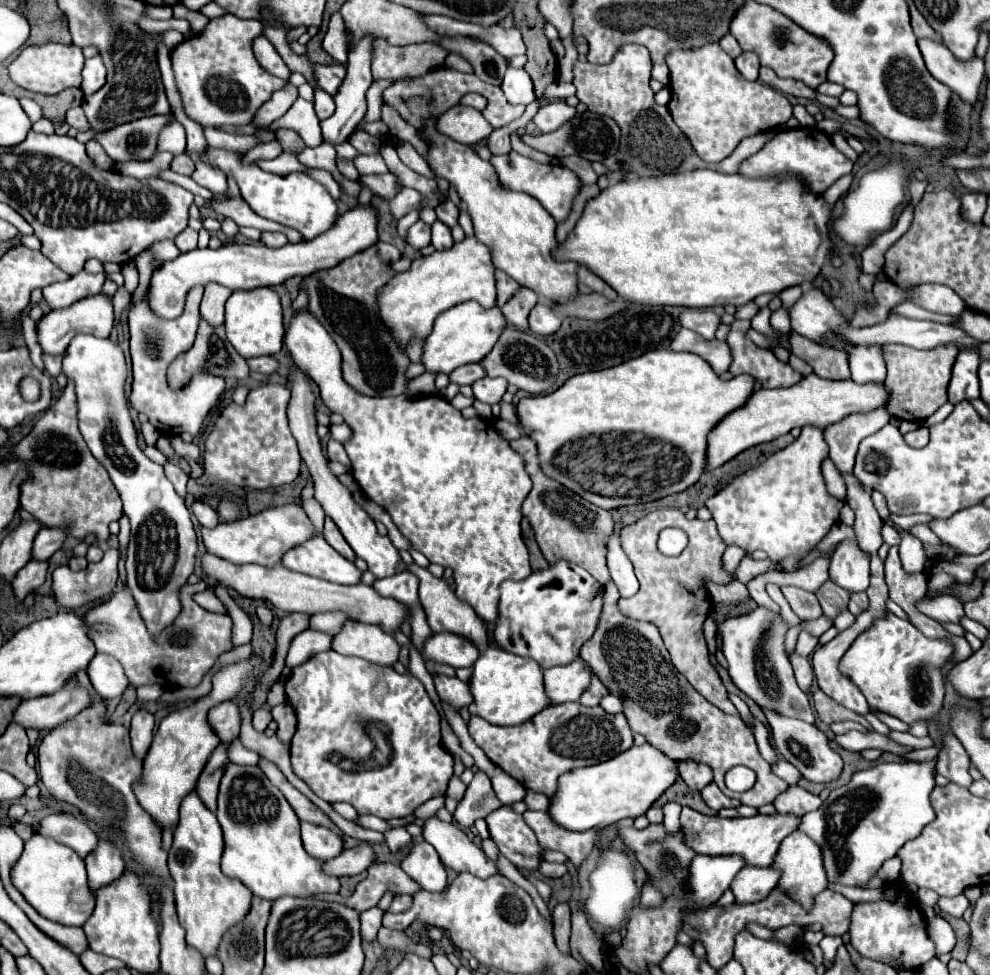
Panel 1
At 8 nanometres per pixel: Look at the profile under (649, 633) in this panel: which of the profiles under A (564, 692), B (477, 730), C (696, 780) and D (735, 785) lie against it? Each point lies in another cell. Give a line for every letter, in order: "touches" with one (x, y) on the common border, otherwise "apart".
A: touches (588, 664)
B: touches (628, 723)
C: touches (700, 762)
D: touches (746, 789)

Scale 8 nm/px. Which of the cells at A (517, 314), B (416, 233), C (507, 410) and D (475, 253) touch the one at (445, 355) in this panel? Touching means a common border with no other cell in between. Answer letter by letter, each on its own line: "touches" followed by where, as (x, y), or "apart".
A: touches (504, 315)
B: apart
C: apart
D: touches (456, 305)

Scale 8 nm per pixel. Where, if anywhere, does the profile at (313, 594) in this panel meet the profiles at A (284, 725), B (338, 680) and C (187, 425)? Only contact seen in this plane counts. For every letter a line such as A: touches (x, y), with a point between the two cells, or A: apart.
A: apart
B: apart
C: apart

